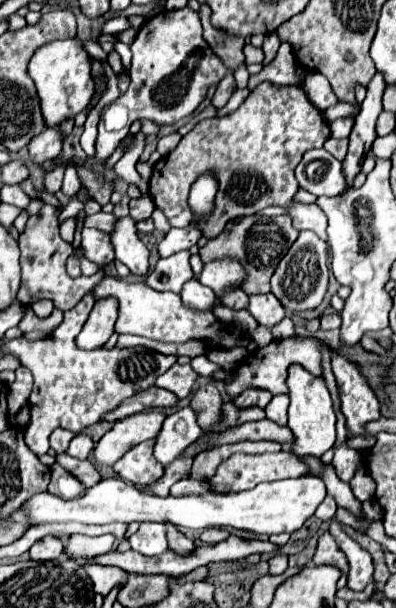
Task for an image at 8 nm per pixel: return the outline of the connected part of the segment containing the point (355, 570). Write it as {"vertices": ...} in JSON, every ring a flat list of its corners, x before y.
{"vertices":[[333,519,333,523,329,525,329,533,335,537,335,541,339,543,339,549,345,553,347,561,349,561,349,589,353,591,363,591,367,587,367,583,373,577,373,559,371,555,357,545,341,527,339,523]]}

